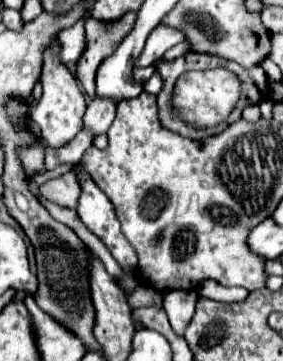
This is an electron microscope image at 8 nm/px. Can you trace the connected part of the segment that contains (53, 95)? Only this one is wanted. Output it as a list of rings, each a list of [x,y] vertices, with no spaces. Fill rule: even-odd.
[[[55,36],[55,38],[51,38],[51,44],[45,48],[45,54],[43,54],[43,72],[39,78],[39,82],[43,84],[43,96],[41,96],[39,104],[29,112],[33,126],[39,130],[41,142],[45,146],[51,146],[51,148],[59,148],[79,134],[79,130],[83,126],[81,118],[83,118],[83,112],[87,108],[83,92],[79,90],[77,78],[61,62],[59,50],[61,50],[61,42]]]

